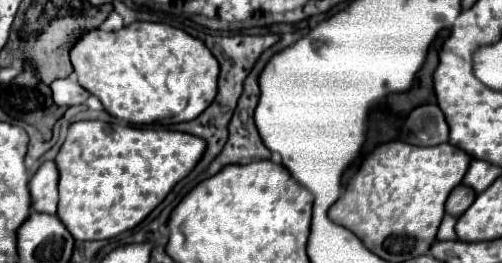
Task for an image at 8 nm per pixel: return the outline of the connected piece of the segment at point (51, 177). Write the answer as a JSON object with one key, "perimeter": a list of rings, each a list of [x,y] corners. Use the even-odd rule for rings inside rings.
{"perimeter":[[[44,162],[30,180],[32,208],[44,214],[56,214],[58,206],[58,168],[56,162]]]}

